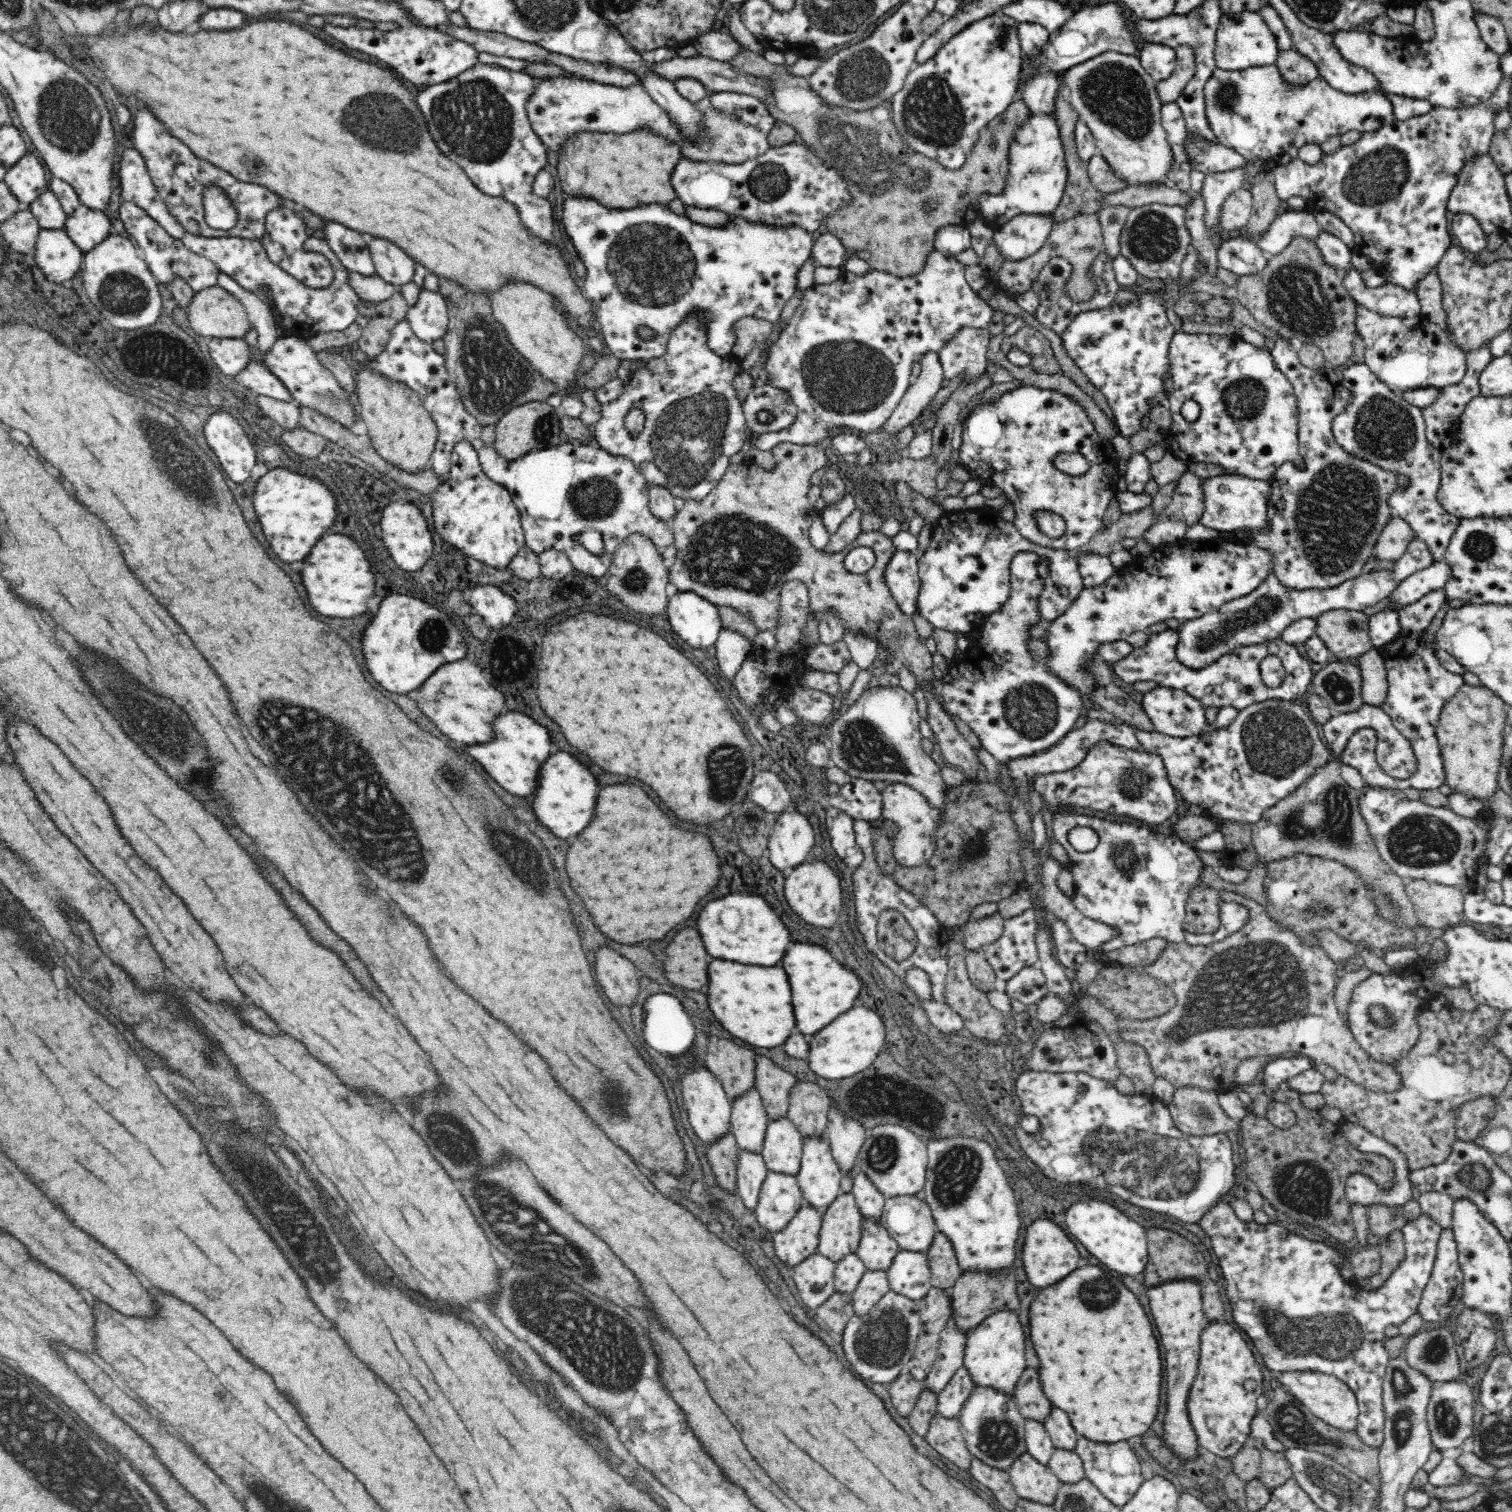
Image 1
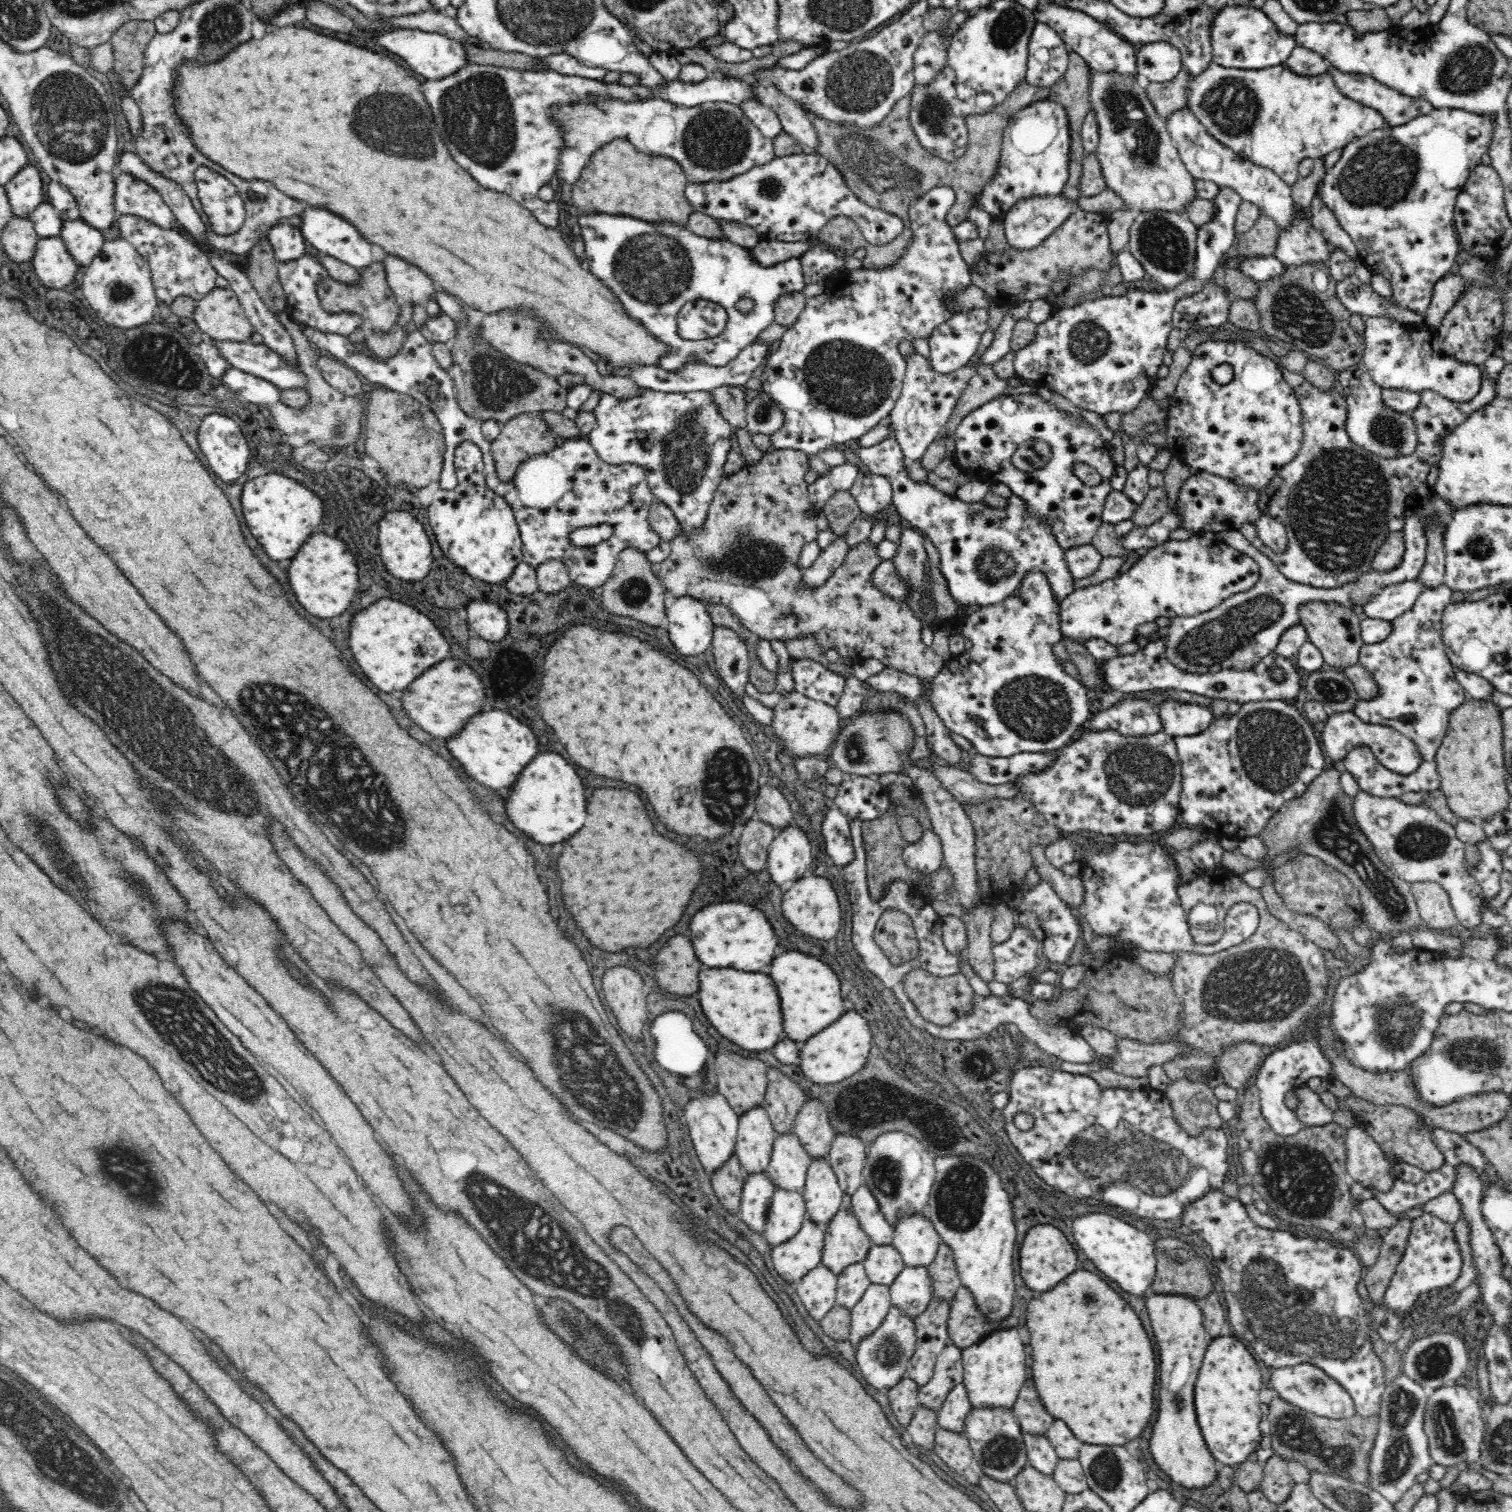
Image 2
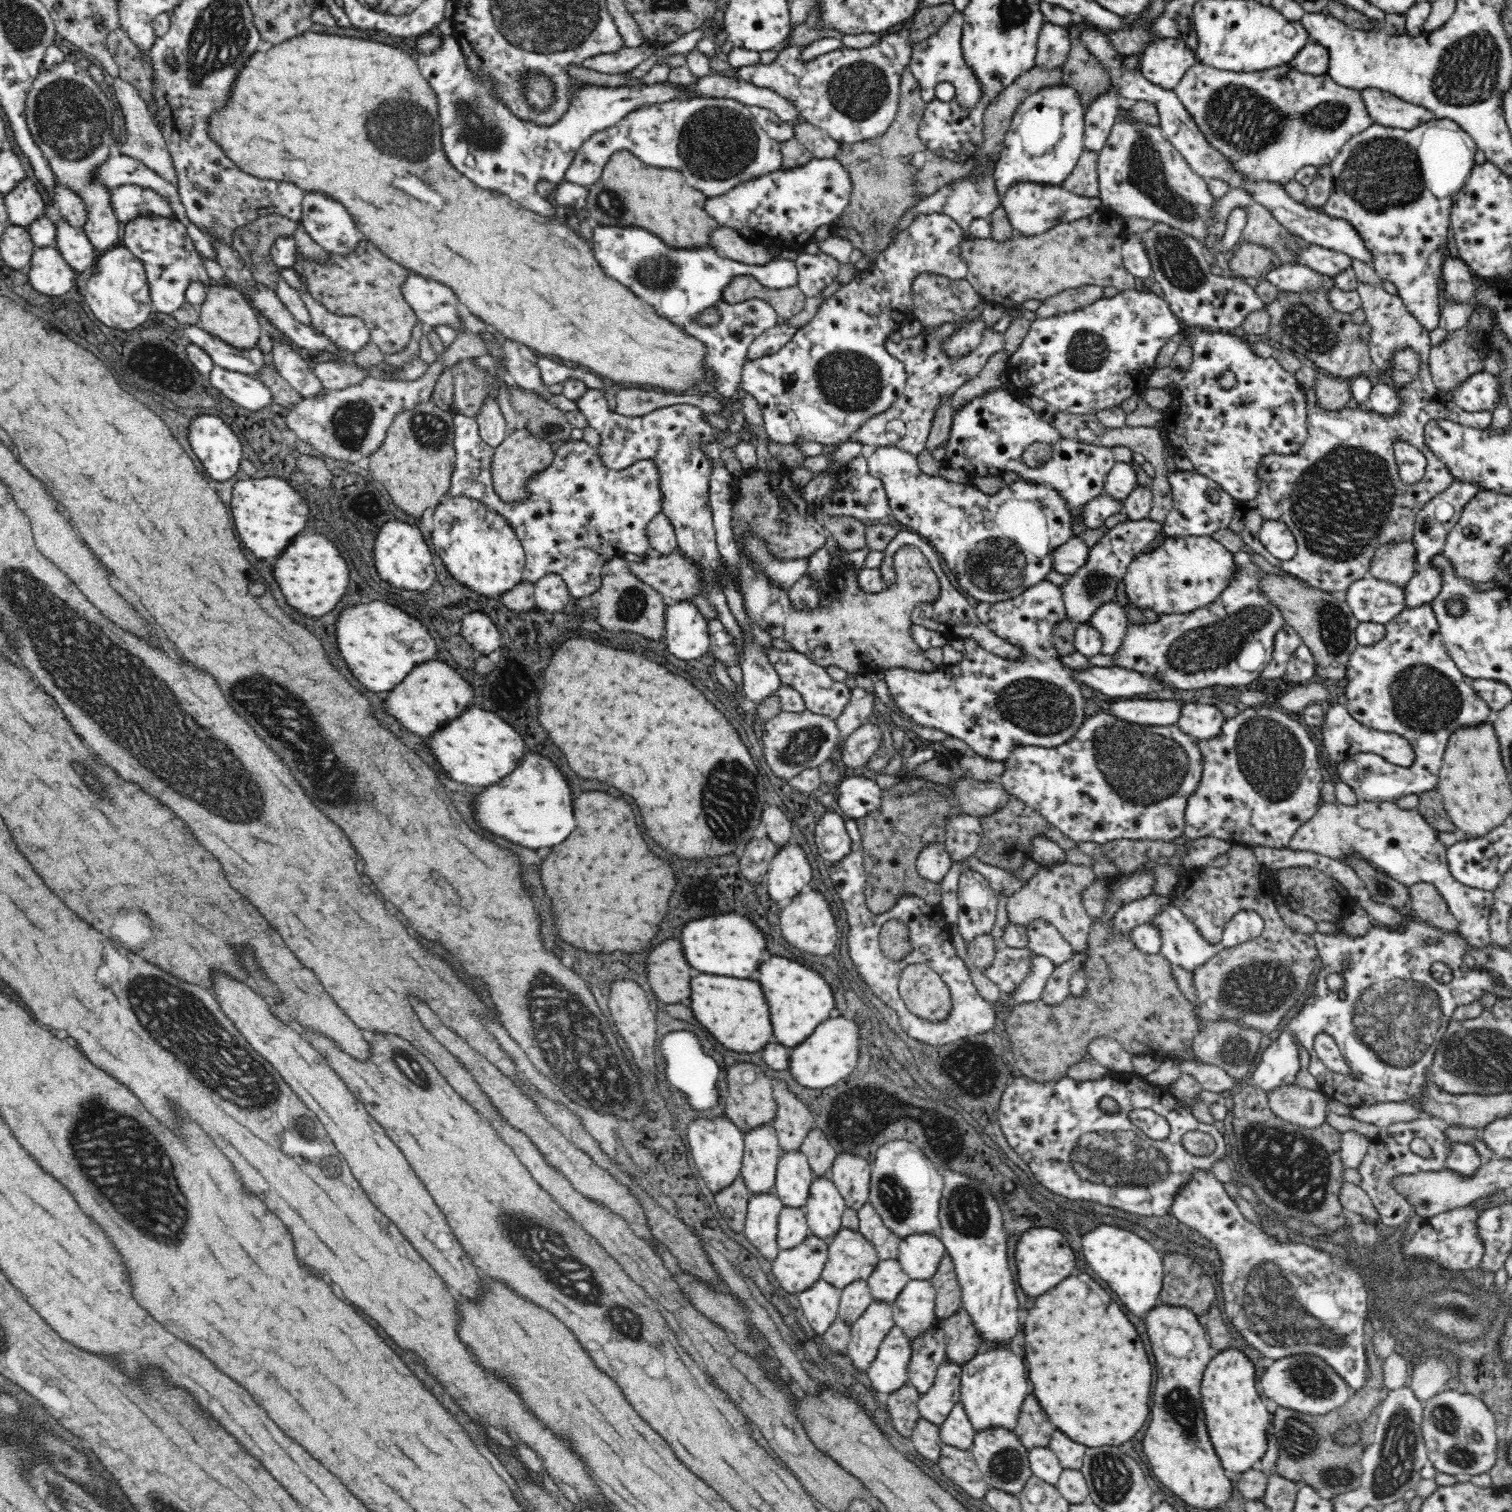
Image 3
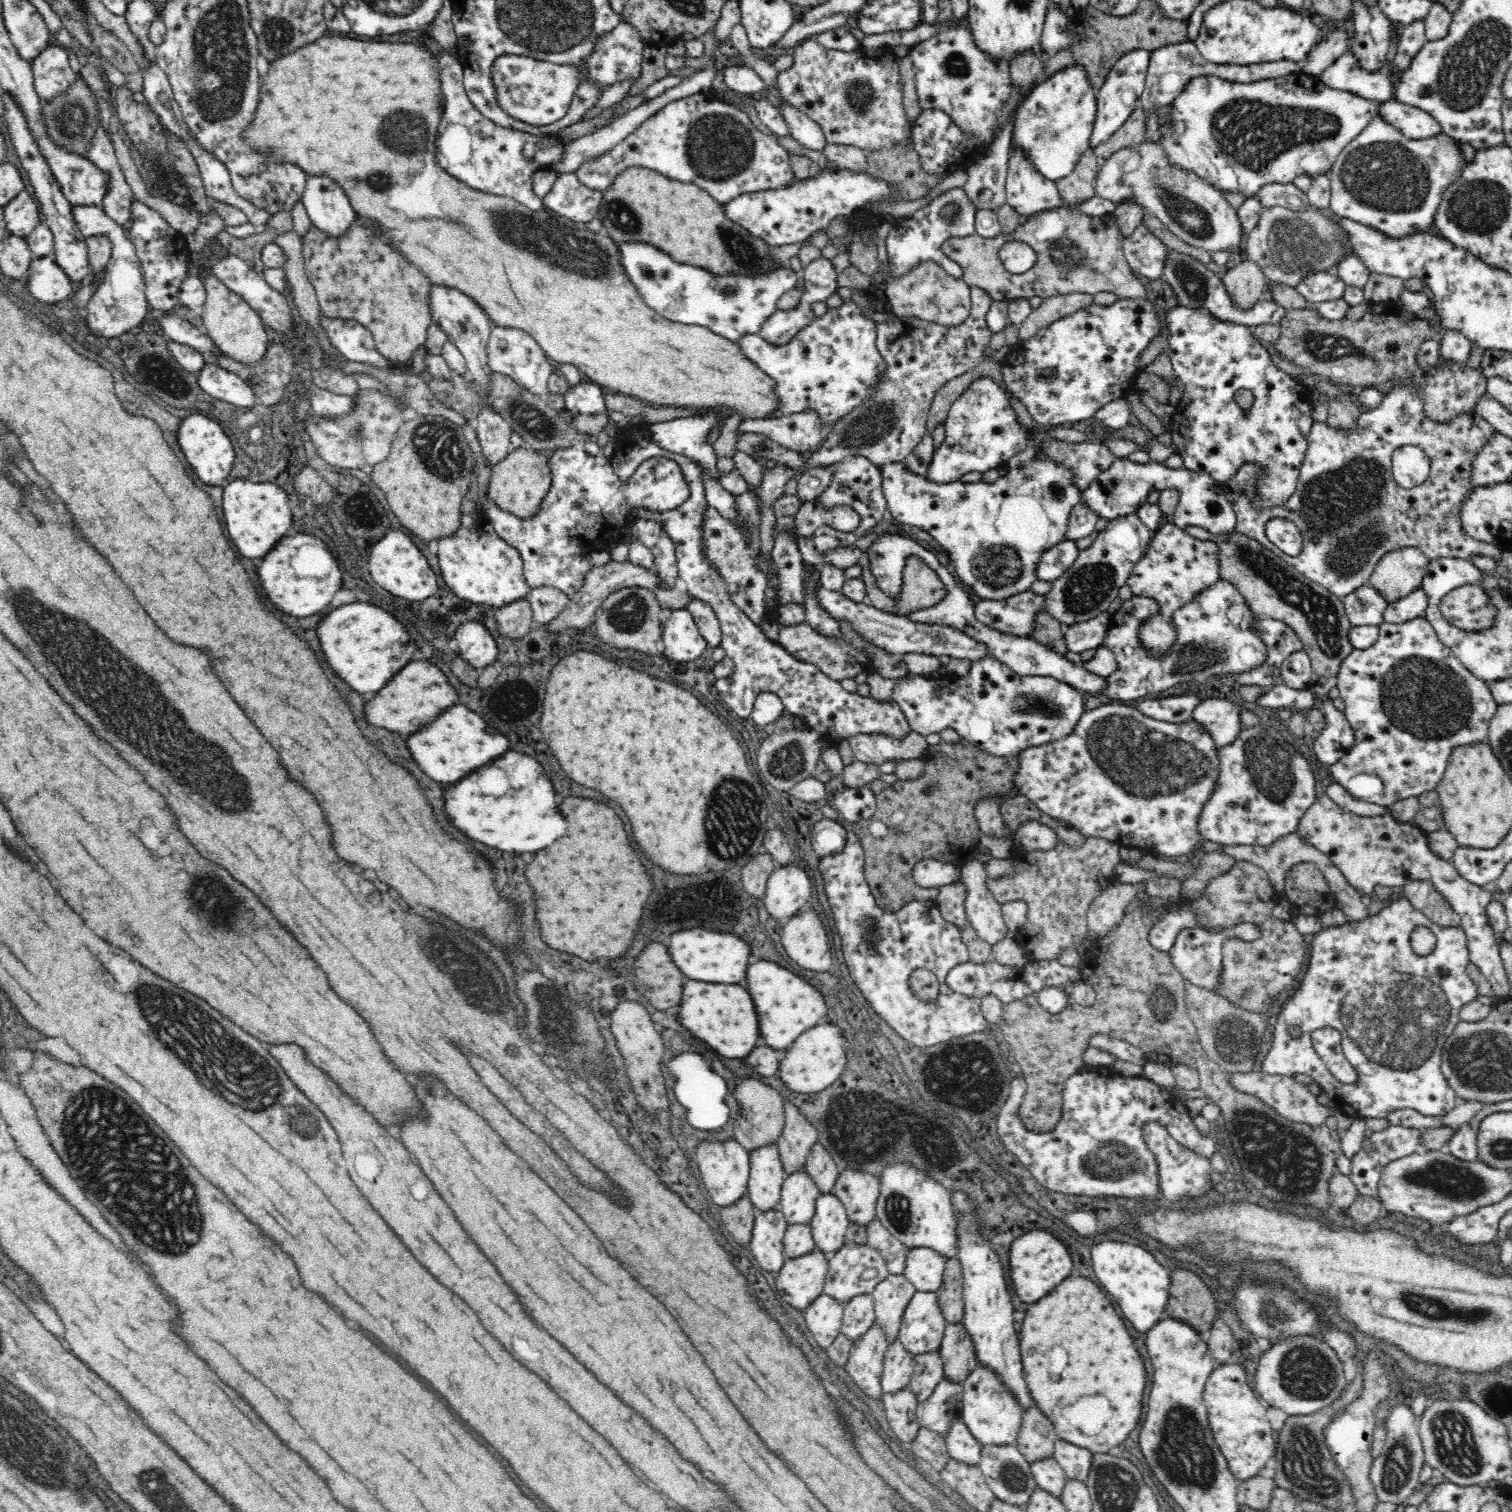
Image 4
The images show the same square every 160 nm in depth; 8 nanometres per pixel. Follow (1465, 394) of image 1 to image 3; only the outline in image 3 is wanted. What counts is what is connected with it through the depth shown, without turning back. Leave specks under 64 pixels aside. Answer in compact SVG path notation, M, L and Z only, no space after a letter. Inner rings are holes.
M1360 281L1357 286L1357 291L1359 292L1363 308L1366 312L1366 322L1368 325L1373 328L1372 330L1372 340L1370 340L1370 357L1372 357L1373 363L1376 364L1376 368L1380 371L1380 375L1382 378L1390 378L1392 376L1392 372L1394 372L1394 364L1393 358L1398 354L1398 352L1404 352L1404 350L1414 350L1417 353L1418 364L1419 364L1419 372L1417 378L1410 383L1401 385L1390 385L1393 390L1395 390L1396 395L1398 395L1398 399L1400 399L1400 406L1396 408L1396 412L1393 414L1378 414L1372 410L1368 410L1366 408L1357 408L1351 409L1350 407L1345 408L1344 410L1339 411L1328 411L1324 409L1324 407L1317 404L1314 408L1309 408L1308 416L1307 416L1307 438L1306 442L1304 442L1303 448L1300 448L1300 452L1294 454L1294 456L1283 456L1283 455L1267 455L1264 456L1263 459L1260 459L1258 464L1258 468L1256 468L1255 476L1258 477L1258 492L1256 492L1256 496L1252 498L1252 500L1236 500L1236 504L1234 506L1234 512L1232 516L1231 523L1229 524L1229 529L1233 530L1244 539L1244 542L1254 551L1258 552L1258 554L1262 554L1270 564L1280 568L1282 571L1289 572L1293 576L1296 576L1304 583L1308 583L1308 585L1312 585L1314 588L1321 589L1322 591L1326 591L1328 593L1343 595L1343 593L1357 580L1364 578L1370 568L1371 560L1374 556L1375 550L1384 543L1401 543L1408 542L1413 543L1414 535L1415 535L1415 520L1416 515L1420 512L1426 505L1427 502L1430 502L1432 499L1436 498L1441 492L1444 492L1452 483L1456 482L1452 473L1446 468L1446 465L1442 460L1438 459L1432 450L1426 445L1424 431L1425 426L1428 422L1433 420L1451 420L1456 424L1464 425L1465 427L1479 428L1479 429L1487 429L1491 422L1493 413L1490 411L1482 411L1482 412L1468 412L1463 408L1460 408L1453 399L1445 398L1444 394L1439 393L1434 386L1430 370L1429 370L1429 358L1432 350L1431 340L1430 340L1430 331L1420 325L1420 322L1414 318L1414 316L1410 315L1410 312L1406 305L1404 305L1404 301L1398 296L1392 296L1389 292L1386 292L1382 287L1374 287L1370 283ZM1394 442L1408 442L1410 445L1418 448L1422 455L1426 457L1427 460L1427 469L1425 470L1425 475L1416 483L1411 484L1409 481L1404 480L1403 472L1397 464L1397 460L1395 459L1395 450L1394 450ZM1268 520L1280 520L1285 522L1288 525L1288 528L1293 532L1297 542L1297 553L1296 556L1293 556L1290 560L1280 560L1275 556L1272 556L1272 553L1260 542L1258 537L1258 531L1260 530L1260 526L1264 521Z

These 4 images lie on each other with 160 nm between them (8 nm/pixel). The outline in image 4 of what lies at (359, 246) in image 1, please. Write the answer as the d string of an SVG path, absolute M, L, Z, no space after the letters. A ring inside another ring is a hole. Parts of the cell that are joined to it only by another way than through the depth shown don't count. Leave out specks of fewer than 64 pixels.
M308 176L301 201L314 226L332 238L355 224L357 214L348 195L326 176Z

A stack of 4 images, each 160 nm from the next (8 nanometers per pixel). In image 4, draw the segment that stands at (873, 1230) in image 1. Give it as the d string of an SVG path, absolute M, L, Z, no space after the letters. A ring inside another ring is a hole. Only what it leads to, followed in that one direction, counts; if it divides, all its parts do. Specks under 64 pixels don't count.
M892 1276L879 1282L871 1295L875 1306L875 1322L882 1328L888 1344L899 1340L904 1311L916 1294L913 1284L905 1276Z

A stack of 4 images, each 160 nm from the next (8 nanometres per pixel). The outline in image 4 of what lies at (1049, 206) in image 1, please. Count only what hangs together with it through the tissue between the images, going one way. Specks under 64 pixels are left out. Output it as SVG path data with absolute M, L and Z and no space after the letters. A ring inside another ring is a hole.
M1072 64L1068 68L1062 68L1049 75L1025 98L1024 104L1016 116L1012 142L1023 149L1025 155L1031 159L1035 169L1042 176L1053 181L1068 176L1074 170L1074 164L1081 154L1090 148L1089 140L1097 114L1097 92L1098 89L1092 86L1089 72L1085 66Z

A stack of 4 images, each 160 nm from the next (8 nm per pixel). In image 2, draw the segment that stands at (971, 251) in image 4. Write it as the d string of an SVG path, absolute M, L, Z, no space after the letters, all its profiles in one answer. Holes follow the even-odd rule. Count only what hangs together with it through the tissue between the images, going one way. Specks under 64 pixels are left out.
M1078 208L1062 226L1034 248L1020 250L1009 246L998 252L985 249L980 260L971 266L971 284L986 291L999 311L1023 300L1049 300L1052 298L1053 284L1062 277L1075 277L1088 269L1098 269L1104 274L1116 266L1108 221L1109 212L1086 212Z

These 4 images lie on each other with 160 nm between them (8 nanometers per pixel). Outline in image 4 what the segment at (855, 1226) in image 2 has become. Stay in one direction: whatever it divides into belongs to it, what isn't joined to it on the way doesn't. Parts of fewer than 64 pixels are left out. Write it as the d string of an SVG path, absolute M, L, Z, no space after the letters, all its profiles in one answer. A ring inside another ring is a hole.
M846 1238L846 1244L829 1257L828 1275L825 1280L824 1294L845 1305L856 1296L872 1295L877 1284L889 1277L886 1259L868 1245L858 1245Z

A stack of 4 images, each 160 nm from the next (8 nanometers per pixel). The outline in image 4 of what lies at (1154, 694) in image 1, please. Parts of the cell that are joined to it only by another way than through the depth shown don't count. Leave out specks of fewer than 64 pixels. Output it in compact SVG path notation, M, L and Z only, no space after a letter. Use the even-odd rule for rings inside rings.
M1209 698L1200 701L1193 710L1192 719L1210 733L1218 747L1232 744L1244 729L1241 708L1227 699Z

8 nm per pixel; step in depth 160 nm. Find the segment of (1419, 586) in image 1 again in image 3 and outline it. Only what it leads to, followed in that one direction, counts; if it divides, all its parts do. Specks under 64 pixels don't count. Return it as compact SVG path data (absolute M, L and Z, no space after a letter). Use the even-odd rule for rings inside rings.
M1369 572L1355 581L1343 597L1359 623L1373 622L1385 625L1404 610L1405 590L1374 578Z

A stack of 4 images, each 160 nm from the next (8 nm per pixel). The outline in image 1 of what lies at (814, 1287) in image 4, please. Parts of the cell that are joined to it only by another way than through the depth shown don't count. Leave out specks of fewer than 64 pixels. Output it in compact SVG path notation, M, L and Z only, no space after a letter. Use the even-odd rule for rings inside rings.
M803 1203L783 1231L773 1234L775 1255L786 1267L796 1268L817 1252L823 1213Z

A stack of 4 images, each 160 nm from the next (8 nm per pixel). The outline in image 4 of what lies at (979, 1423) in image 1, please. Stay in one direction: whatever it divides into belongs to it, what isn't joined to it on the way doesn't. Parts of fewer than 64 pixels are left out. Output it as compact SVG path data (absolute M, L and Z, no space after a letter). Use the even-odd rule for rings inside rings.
M1016 1445L982 1447L980 1470L996 1499L1025 1508L1037 1489L1031 1464Z

